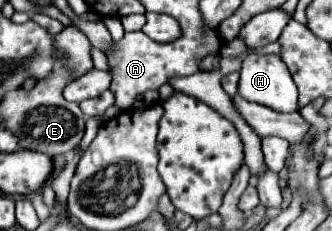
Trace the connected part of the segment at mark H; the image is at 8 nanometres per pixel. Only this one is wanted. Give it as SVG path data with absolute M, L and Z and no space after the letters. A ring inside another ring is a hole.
M248 56L240 70L238 94L276 112L296 110L296 84L280 56Z

